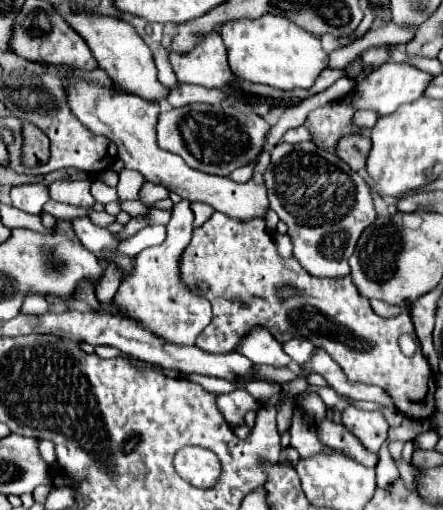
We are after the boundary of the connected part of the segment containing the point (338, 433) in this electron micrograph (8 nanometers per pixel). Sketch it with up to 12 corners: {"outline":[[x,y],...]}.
{"outline":[[328,417],[316,423],[324,445],[342,451],[364,467],[378,455],[368,453],[348,429]]}

